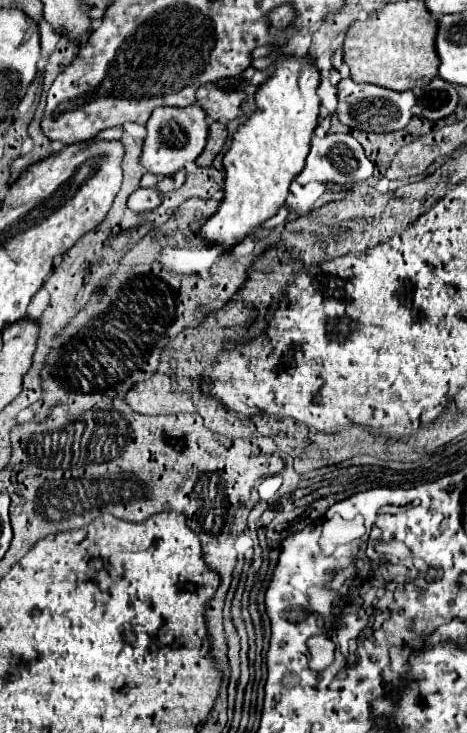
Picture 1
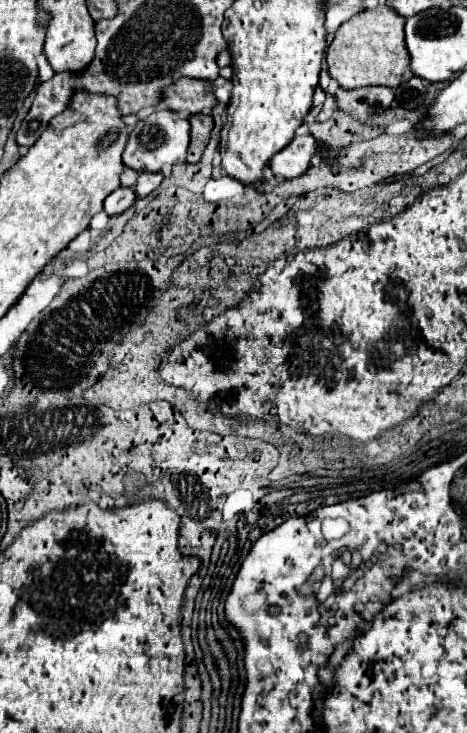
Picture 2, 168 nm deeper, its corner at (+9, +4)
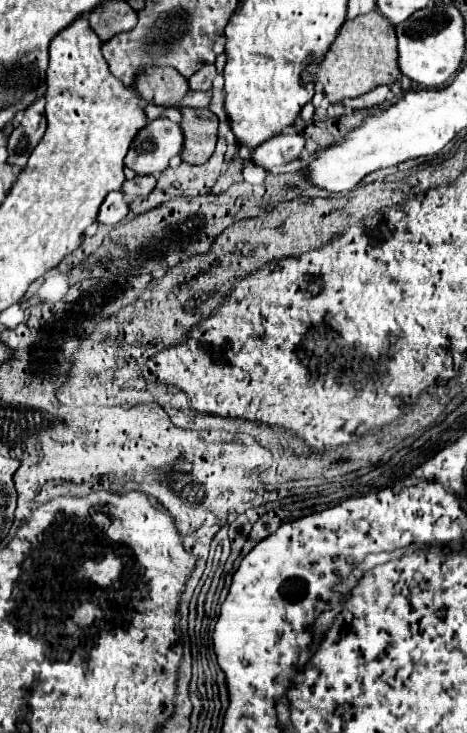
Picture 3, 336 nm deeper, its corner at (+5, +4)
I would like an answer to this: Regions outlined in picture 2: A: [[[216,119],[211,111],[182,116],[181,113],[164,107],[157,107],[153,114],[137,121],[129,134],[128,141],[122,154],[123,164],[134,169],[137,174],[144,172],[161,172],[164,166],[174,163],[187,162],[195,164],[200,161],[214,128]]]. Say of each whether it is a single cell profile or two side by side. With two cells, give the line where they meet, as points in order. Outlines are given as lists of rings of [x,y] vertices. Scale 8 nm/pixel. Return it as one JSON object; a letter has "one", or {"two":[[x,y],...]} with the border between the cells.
{"A":{"two":[[187,116],[189,144],[185,155],[186,161]]}}

